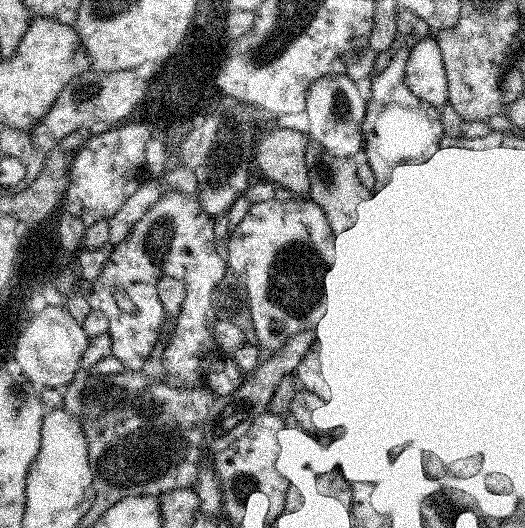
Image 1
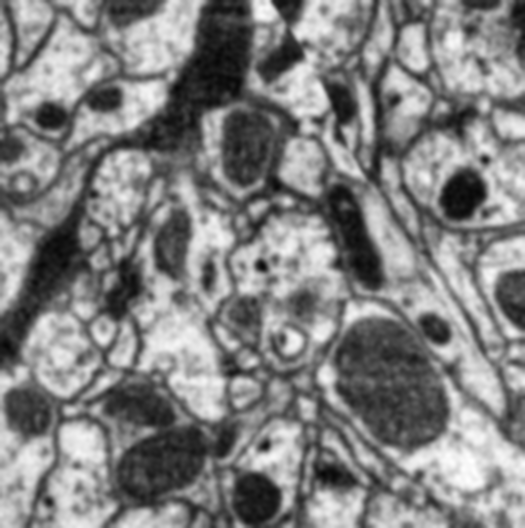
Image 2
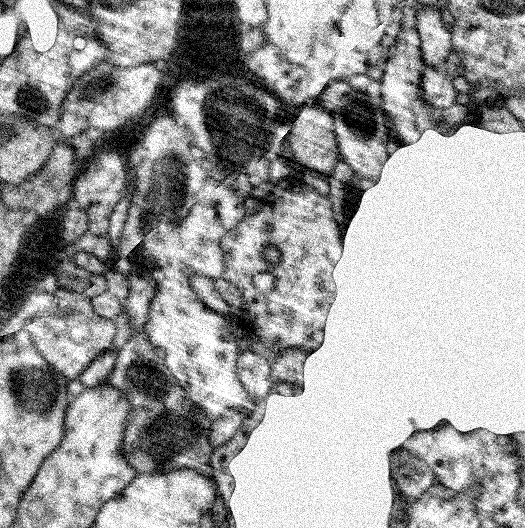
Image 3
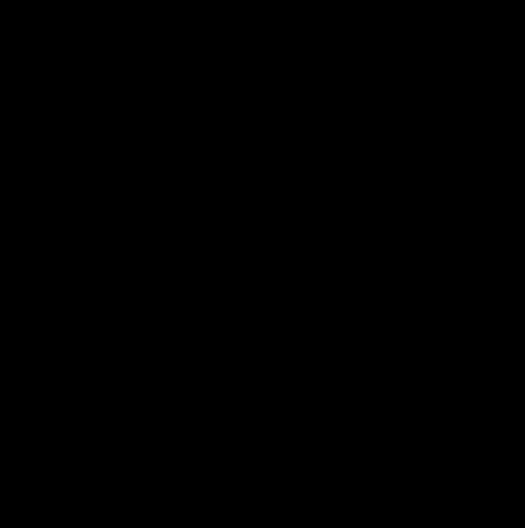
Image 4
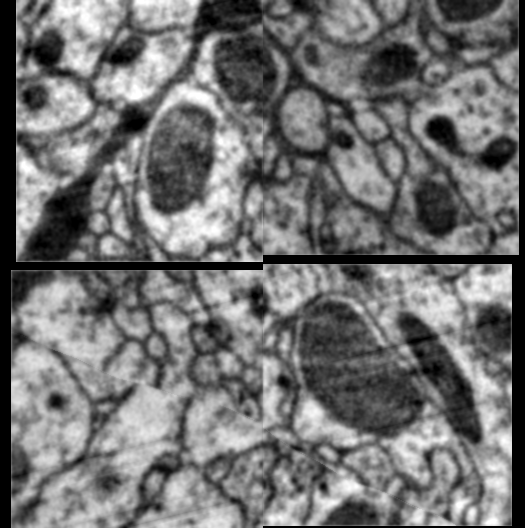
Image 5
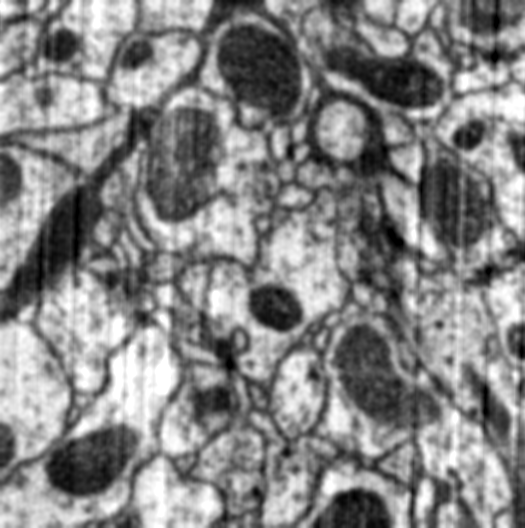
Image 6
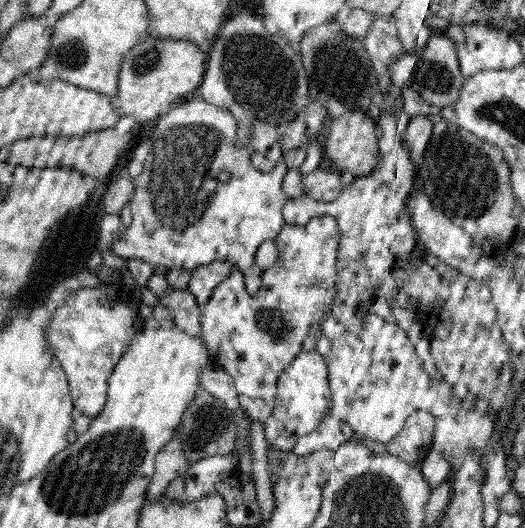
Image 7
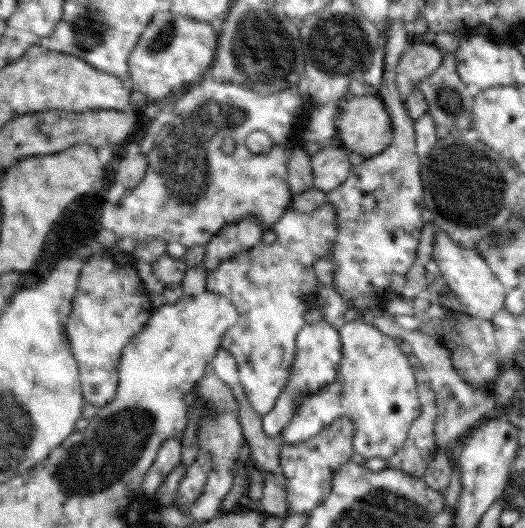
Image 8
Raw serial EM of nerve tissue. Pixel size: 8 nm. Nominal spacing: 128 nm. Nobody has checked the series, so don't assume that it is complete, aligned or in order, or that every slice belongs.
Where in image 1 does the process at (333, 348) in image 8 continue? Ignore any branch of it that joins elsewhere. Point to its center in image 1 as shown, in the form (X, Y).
(255, 472)

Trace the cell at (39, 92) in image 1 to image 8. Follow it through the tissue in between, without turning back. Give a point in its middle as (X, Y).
(102, 21)

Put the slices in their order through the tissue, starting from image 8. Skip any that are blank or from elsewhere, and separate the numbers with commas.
8, 7, 6, 5, 3, 2, 1

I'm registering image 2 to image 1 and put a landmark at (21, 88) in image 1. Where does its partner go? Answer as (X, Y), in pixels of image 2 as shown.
(31, 101)

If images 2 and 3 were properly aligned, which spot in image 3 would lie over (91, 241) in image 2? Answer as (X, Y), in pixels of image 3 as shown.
(70, 237)

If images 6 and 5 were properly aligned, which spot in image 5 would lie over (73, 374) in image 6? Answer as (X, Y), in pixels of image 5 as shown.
(100, 386)

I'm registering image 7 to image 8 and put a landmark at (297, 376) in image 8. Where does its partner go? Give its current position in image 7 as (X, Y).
(294, 392)

